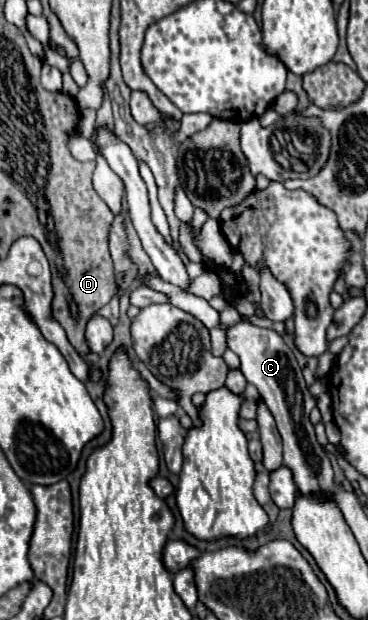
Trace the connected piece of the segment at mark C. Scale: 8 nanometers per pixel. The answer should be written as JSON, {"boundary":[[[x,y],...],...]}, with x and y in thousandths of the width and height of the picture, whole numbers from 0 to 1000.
{"boundary":[[[652,518],[630,531],[620,531],[620,560],[652,576],[652,598],[663,602],[668,615],[707,631],[707,640],[750,676],[755,695],[772,711],[772,750],[788,753],[788,760],[799,763],[810,792],[902,798],[908,763],[897,753],[897,740],[880,721],[859,711],[853,685],[837,676],[842,663],[859,656],[859,640],[842,637],[799,569],[750,534],[707,531],[668,518]]]}

